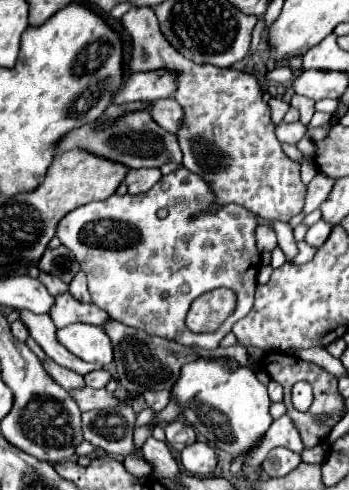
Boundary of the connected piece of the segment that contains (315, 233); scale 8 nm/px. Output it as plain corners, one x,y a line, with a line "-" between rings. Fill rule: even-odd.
319,220
317,224
313,224
313,226
307,230
305,240
307,240
307,244
313,244
315,248
319,248
319,246
327,240
329,232
331,232
331,224
325,224
323,220

